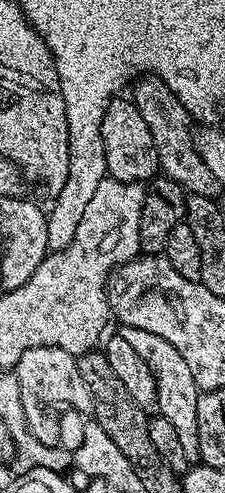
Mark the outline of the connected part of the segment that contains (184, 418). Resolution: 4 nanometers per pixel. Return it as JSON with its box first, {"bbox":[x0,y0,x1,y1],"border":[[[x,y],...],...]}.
{"bbox":[121,327,201,461],"border":[[[124,327],[121,335],[125,342],[129,342],[129,346],[133,346],[133,350],[137,350],[137,354],[141,354],[141,358],[145,358],[145,366],[149,366],[149,370],[155,375],[159,399],[158,415],[165,417],[177,429],[177,438],[181,438],[187,461],[198,461],[197,398],[201,390],[197,382],[193,382],[193,374],[189,371],[185,358],[181,358],[177,346],[165,342],[161,334],[149,334],[149,330]]]}

